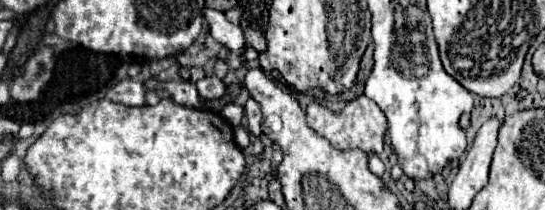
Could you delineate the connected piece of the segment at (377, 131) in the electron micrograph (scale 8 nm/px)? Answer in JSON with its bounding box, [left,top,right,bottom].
[306,95,386,153]

